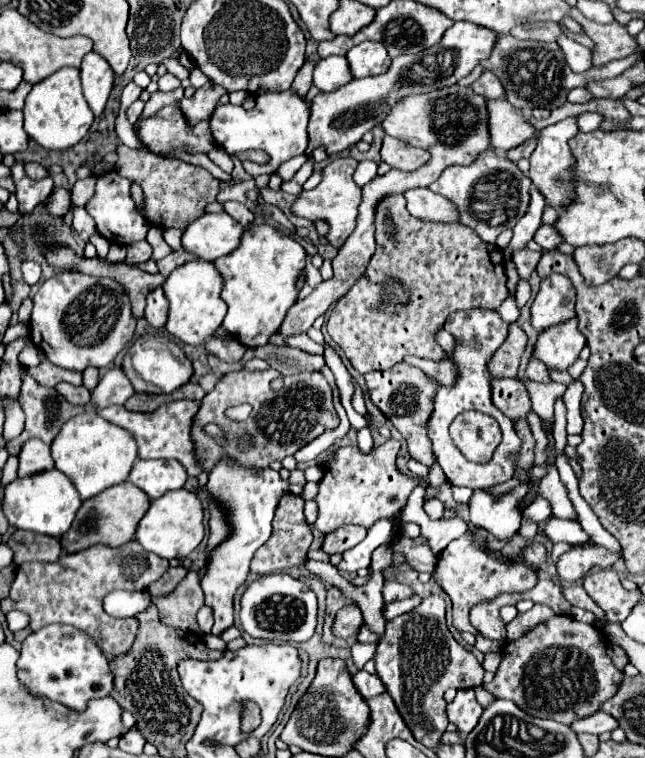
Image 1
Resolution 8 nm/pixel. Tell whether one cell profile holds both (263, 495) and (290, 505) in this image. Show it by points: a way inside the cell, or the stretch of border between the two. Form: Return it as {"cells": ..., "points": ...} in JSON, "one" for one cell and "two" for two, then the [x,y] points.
{"cells":"two","points":[[250,571],[250,565],[255,552],[271,537],[272,521],[281,498],[286,496],[286,493],[290,493]]}

